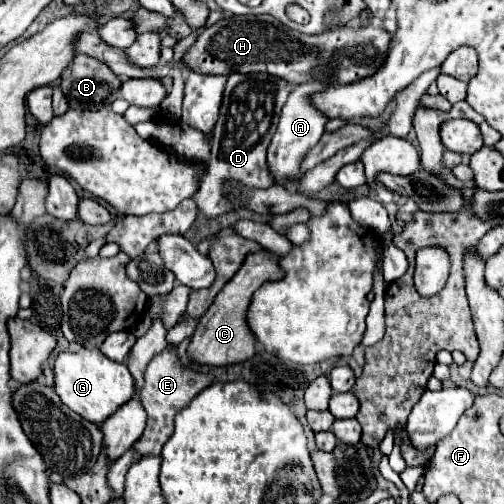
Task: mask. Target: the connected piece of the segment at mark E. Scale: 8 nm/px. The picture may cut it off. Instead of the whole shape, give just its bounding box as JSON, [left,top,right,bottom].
[134,345,214,454]

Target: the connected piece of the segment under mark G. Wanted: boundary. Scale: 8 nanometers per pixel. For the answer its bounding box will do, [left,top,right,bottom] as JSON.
[54,332,136,424]

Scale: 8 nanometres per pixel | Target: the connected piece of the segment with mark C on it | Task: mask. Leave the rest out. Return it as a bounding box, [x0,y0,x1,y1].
[188,250,282,366]

